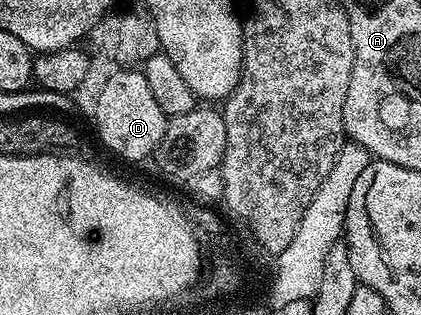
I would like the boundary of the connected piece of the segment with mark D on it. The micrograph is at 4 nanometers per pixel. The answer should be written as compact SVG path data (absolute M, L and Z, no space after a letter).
M120 67L104 81L96 97L96 133L100 141L116 157L124 161L144 161L155 154L168 126L169 117L158 107L150 83L136 67Z

